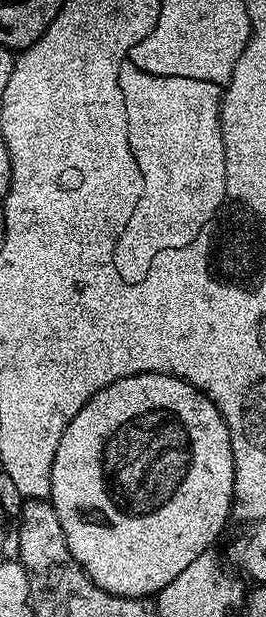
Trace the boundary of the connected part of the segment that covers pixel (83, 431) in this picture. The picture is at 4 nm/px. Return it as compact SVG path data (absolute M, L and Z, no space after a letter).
M141 373L131 377L121 377L104 387L68 423L64 435L60 435L60 447L56 447L56 459L52 459L52 487L48 498L60 519L60 527L64 527L64 539L68 539L68 551L80 563L80 567L104 591L121 597L153 598L192 559L204 555L211 548L210 544L222 533L226 520L231 520L234 504L234 460L232 459L232 443L228 435L228 427L220 415L220 411L202 390L186 384L179 377L167 373Z

